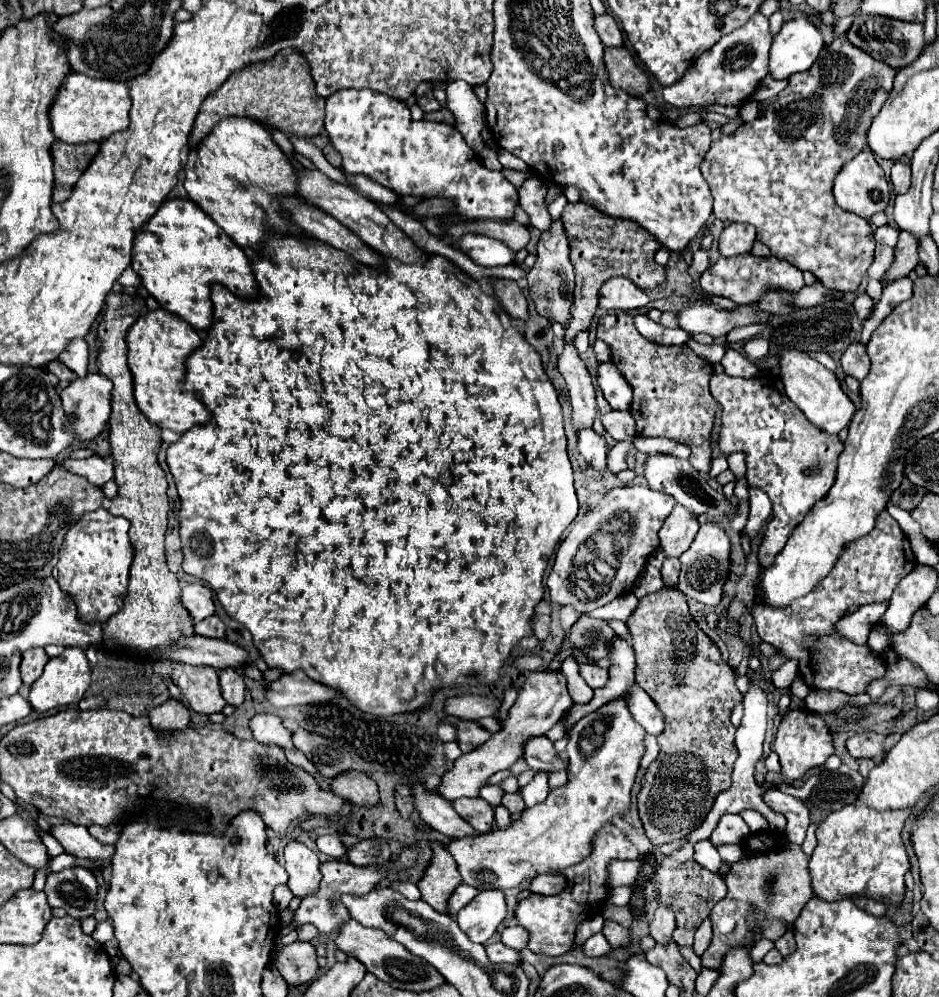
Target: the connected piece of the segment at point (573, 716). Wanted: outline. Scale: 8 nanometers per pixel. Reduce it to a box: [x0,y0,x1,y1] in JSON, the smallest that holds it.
[565,638,635,730]

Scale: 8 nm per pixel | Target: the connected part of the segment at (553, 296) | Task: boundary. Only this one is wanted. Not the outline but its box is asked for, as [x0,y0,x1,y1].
[527,220,575,326]

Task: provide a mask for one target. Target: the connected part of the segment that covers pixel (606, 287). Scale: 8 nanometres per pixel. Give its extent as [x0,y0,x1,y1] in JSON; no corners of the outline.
[599,278,651,310]

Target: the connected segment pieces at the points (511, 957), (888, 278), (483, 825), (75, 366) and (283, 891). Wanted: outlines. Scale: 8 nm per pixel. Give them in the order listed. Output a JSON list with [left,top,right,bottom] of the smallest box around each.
[[485,942,521,964],[885,230,919,282],[453,798,495,834],[59,340,87,378],[273,884,293,910]]

